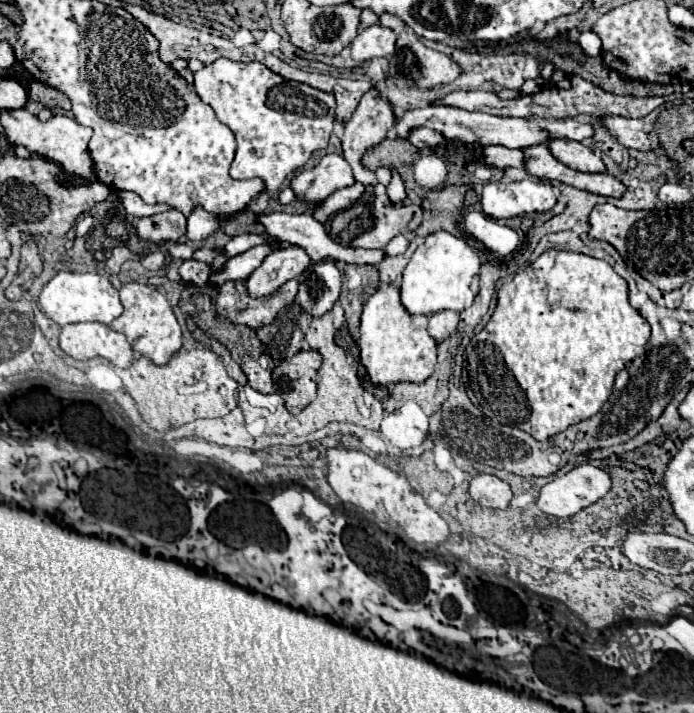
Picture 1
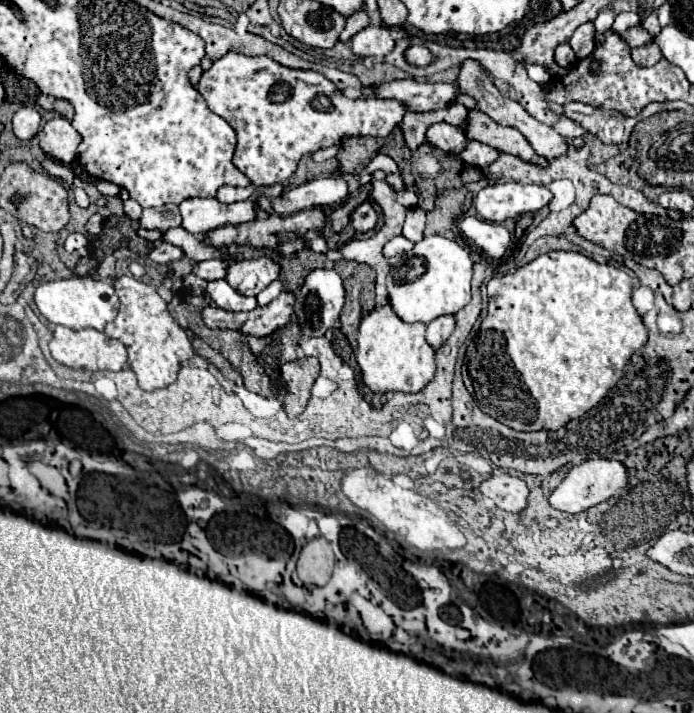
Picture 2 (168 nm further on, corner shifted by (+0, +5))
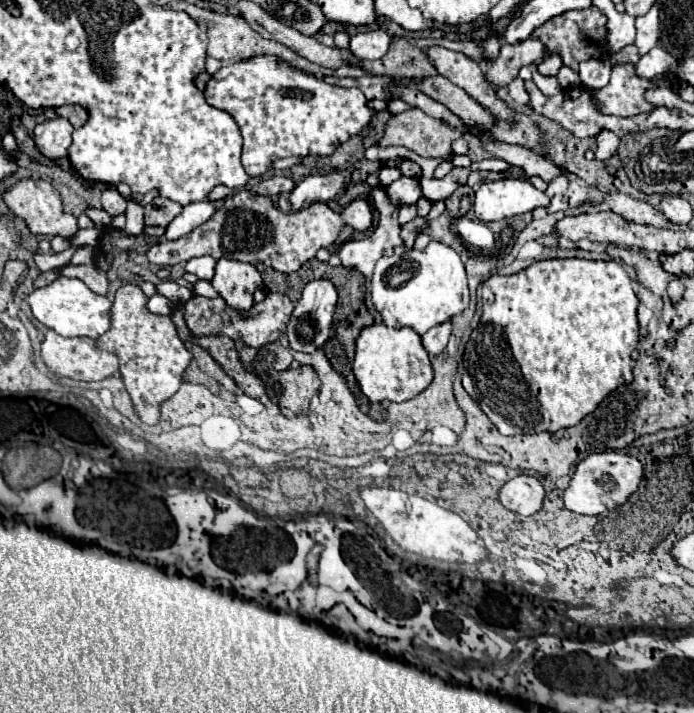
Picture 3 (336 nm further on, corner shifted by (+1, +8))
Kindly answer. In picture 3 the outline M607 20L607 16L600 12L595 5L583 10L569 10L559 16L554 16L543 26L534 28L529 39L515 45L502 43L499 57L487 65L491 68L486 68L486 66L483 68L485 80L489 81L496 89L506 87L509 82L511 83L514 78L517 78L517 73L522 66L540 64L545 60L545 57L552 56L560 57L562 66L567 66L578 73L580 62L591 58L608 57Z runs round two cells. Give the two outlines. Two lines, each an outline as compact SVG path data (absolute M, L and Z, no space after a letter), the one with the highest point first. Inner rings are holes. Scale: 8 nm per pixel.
M595 5L583 10L569 10L559 16L554 16L543 26L534 28L530 37L543 43L545 57L558 56L561 58L562 66L567 66L578 73L580 62L591 58L608 57L607 20L607 16L600 12Z
M529 37L515 45L502 43L499 57L487 65L491 68L486 66L483 68L485 80L496 89L506 87L509 82L517 78L522 66L540 64L543 60L545 60L545 46L534 38Z

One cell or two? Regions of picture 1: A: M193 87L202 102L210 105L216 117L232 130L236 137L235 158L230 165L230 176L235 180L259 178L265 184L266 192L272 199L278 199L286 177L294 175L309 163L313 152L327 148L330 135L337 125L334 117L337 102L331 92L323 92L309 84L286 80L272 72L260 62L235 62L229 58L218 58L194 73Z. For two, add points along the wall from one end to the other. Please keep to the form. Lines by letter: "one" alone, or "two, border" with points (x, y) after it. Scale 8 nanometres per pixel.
A: one

